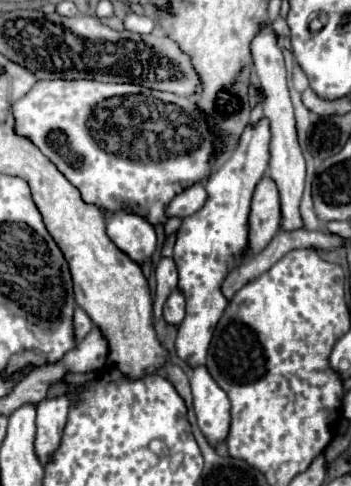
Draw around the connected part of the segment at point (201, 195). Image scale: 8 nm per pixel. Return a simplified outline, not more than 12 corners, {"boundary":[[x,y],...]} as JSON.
{"boundary":[[195,183],[165,207],[167,217],[189,217],[203,207],[207,193]]}

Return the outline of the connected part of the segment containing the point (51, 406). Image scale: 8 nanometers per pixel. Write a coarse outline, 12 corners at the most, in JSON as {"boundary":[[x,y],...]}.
{"boundary":[[69,397],[37,405],[35,453],[47,463],[61,443]]}

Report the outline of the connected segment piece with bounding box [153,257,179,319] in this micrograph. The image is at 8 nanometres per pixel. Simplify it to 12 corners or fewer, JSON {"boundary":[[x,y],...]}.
{"boundary":[[161,257],[155,269],[157,291],[153,313],[163,317],[163,305],[177,287],[173,257]]}

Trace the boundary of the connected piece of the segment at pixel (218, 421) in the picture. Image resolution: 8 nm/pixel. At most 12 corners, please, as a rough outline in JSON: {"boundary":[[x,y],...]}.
{"boundary":[[207,367],[193,369],[193,411],[211,447],[231,425],[227,393]]}

